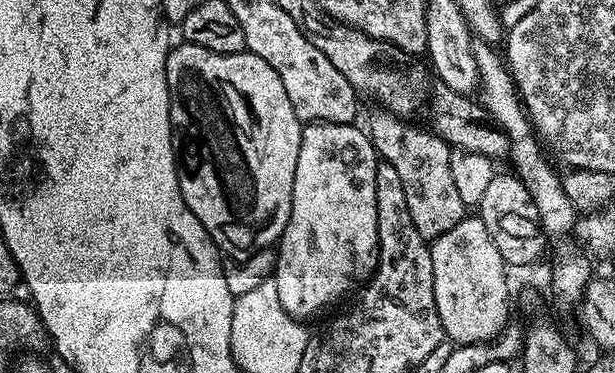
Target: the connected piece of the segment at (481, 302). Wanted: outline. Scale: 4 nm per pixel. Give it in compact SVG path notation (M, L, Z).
M465 217L450 229L450 233L442 233L442 237L431 240L432 264L434 265L434 305L438 309L438 317L442 321L445 336L453 344L486 343L496 338L505 327L508 319L508 274L502 253L498 253L498 245L490 233L486 233L486 225L479 217Z

